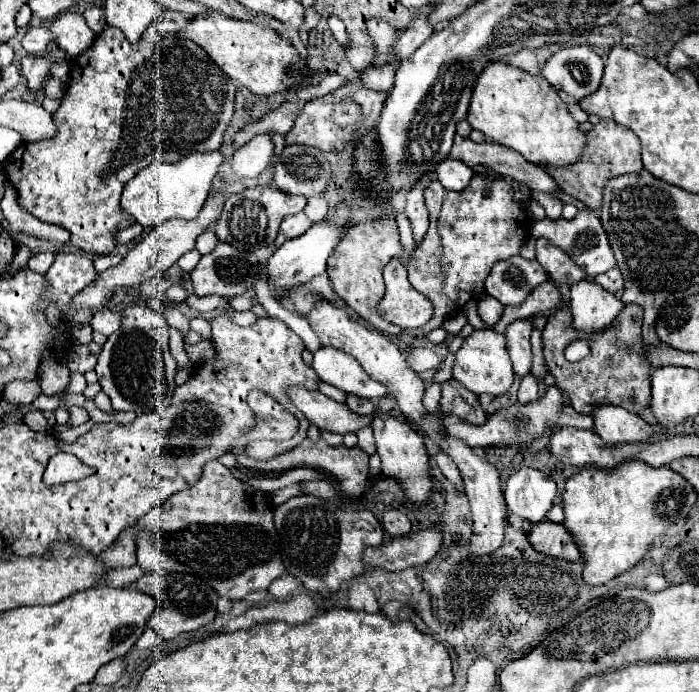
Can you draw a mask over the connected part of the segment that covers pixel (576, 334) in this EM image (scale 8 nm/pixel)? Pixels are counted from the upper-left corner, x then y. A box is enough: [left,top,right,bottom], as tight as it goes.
[542,304,650,414]

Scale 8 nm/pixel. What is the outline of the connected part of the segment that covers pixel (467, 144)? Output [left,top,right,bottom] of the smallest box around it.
[450,136,560,198]

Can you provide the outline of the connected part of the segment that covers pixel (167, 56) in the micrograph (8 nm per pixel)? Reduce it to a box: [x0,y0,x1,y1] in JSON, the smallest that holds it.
[4,10,236,254]

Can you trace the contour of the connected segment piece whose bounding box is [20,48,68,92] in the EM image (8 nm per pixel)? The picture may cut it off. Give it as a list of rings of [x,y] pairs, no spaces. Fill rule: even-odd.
[[[54,48],[52,52],[44,56],[24,56],[20,60],[20,66],[22,66],[22,74],[28,80],[28,88],[36,92],[44,84],[44,80],[50,76],[52,66],[62,62],[68,62],[68,54],[62,48]]]

